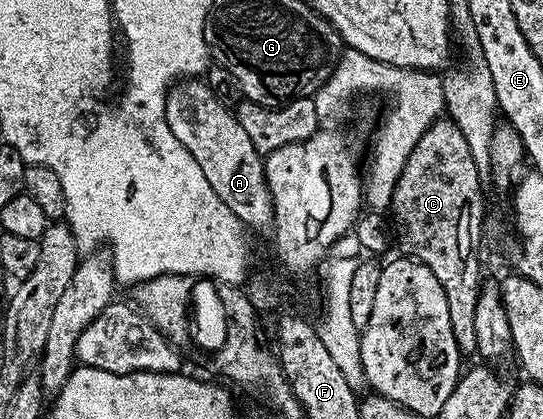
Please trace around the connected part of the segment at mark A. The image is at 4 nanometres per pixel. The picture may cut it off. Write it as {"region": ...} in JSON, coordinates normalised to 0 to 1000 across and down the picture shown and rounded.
{"region":[[[348,184],[311,210],[311,224],[304,232],[304,286],[322,317],[322,337],[359,375],[366,403],[374,403],[374,422],[381,422],[389,451],[396,461],[400,480],[414,492],[431,518],[453,544],[488,542],[505,530],[503,463],[495,458],[495,434],[488,420],[488,382],[462,346],[462,327],[440,298],[435,272],[424,258],[409,251],[403,232],[389,222],[389,212],[363,184]]]}

